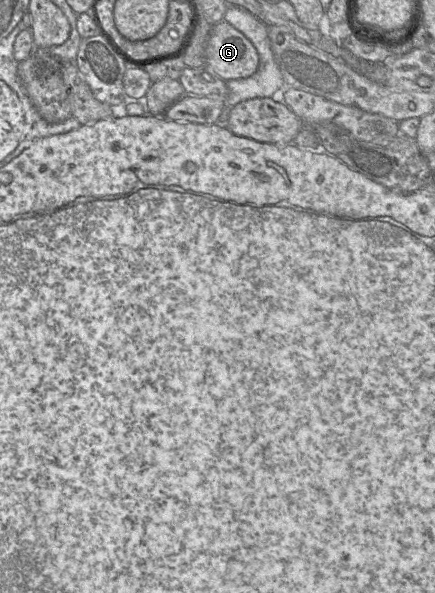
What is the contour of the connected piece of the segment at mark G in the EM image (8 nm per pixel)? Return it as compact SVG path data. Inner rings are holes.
M222 20L212 27L206 47L206 66L224 81L252 76L258 69L259 55L249 39Z

